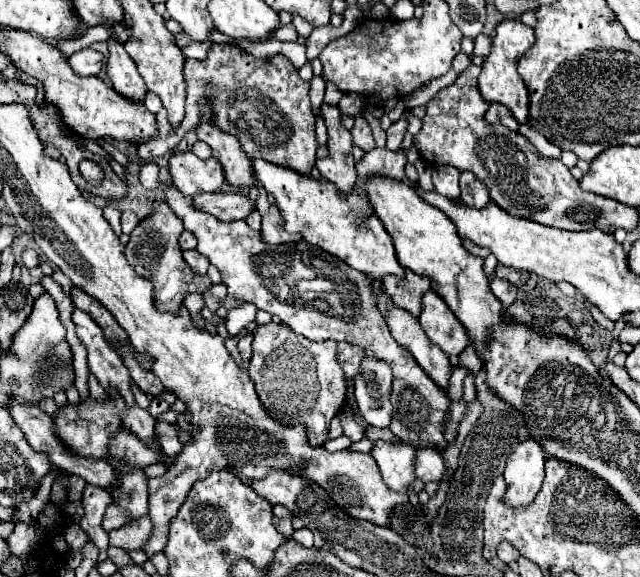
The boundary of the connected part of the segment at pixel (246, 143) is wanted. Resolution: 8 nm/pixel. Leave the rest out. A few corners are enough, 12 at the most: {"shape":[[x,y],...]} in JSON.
{"shape":[[213,43],[185,61],[177,133],[157,117],[139,163],[163,156],[213,101],[247,157],[311,175],[309,83],[285,55]]}

